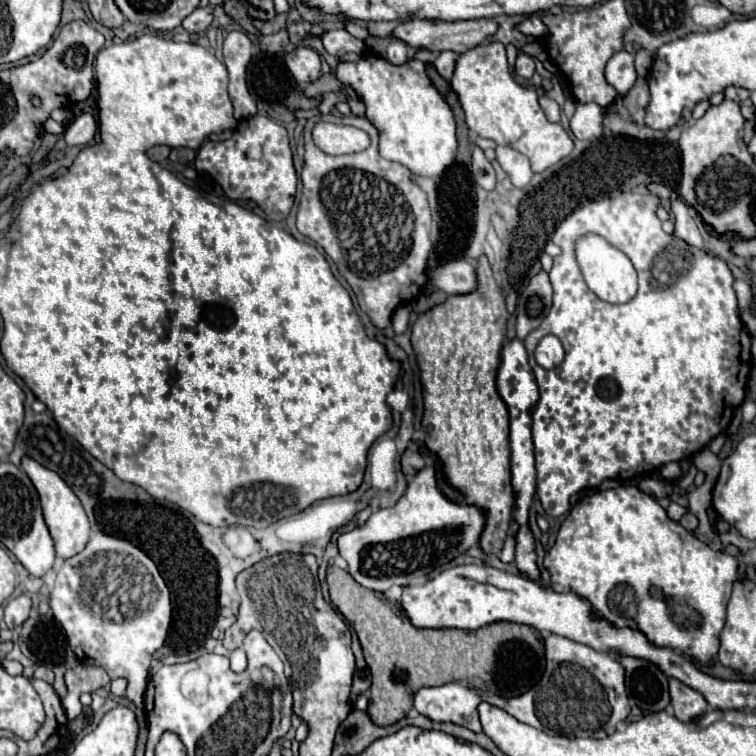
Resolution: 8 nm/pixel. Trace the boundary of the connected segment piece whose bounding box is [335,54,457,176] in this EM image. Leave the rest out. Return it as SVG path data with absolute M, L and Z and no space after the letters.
M365 54L357 62L343 62L337 66L335 76L349 84L357 96L363 100L367 108L367 118L379 130L379 152L387 160L395 160L407 166L417 176L439 176L447 166L453 164L457 152L457 136L455 136L455 120L447 100L439 94L435 84L425 74L425 64L421 60L407 60L401 66L387 62L381 56Z

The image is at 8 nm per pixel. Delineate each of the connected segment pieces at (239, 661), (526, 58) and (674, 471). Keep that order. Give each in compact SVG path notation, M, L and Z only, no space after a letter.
M243 648L233 650L231 656L229 656L229 660L231 660L231 670L233 672L241 672L247 666L247 656L245 656L245 650Z
M519 52L519 56L517 56L517 64L515 64L515 72L517 72L521 78L529 80L529 78L533 76L533 72L535 72L533 58L531 58L529 54L523 54L523 52Z
M669 462L669 464L665 464L665 466L659 470L659 474L661 474L661 478L667 480L667 482L677 480L677 478L681 476L681 466L679 466L677 462Z

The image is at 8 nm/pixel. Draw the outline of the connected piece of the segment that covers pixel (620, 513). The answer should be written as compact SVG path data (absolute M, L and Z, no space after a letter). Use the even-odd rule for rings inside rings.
M617 486L615 490L595 492L572 507L559 528L553 548L545 554L543 566L551 574L551 588L555 592L573 590L593 604L595 614L603 616L615 626L629 626L641 630L655 646L671 646L685 656L709 664L709 660L717 654L719 648L719 634L725 626L725 608L731 596L731 586L737 580L739 562L731 554L713 552L709 546L703 546L703 542L699 542L693 532L671 520L665 508L653 496L641 492L637 486ZM623 584L629 586L629 590L621 594L621 602L609 602L611 592ZM651 586L661 586L665 596L683 600L689 608L695 610L697 616L689 610L669 610L661 600L649 598ZM633 600L637 612L629 614Z

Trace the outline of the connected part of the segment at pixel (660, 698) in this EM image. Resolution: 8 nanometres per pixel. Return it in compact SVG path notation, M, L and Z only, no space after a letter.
M619 658L619 662L625 666L631 706L639 706L643 714L653 714L669 704L669 678L655 664L639 658Z

